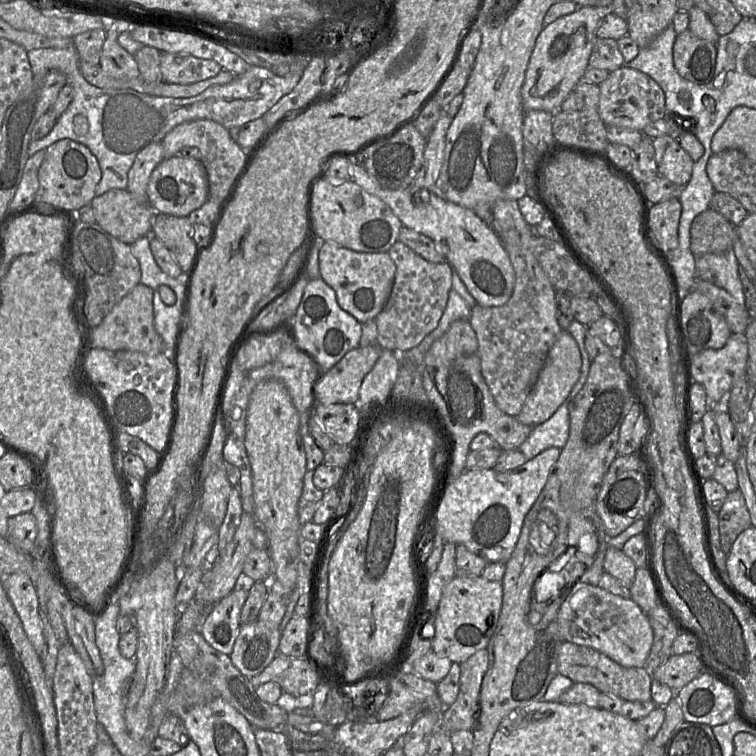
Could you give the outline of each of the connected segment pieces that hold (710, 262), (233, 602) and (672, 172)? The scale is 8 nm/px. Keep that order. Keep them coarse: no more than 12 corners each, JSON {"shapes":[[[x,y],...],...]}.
{"shapes":[[[733,249],[696,257],[696,269],[711,270],[714,284],[743,307],[740,265]],[[253,583],[221,599],[197,630],[228,656]],[[666,134],[653,139],[658,173],[684,187],[694,161]]]}

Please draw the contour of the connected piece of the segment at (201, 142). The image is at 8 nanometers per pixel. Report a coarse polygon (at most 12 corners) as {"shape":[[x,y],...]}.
{"shape":[[208,119],[177,125],[164,159],[196,147],[219,210],[247,171],[249,155]]}

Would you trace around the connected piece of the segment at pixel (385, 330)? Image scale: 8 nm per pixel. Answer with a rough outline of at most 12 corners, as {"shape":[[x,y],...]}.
{"shape":[[400,240],[377,342],[398,355],[437,327],[452,266]]}

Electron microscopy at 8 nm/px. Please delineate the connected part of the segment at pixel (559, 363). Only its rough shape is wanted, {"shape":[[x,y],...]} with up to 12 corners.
{"shape":[[567,330],[550,348],[520,413],[548,420],[580,376],[581,353]]}

